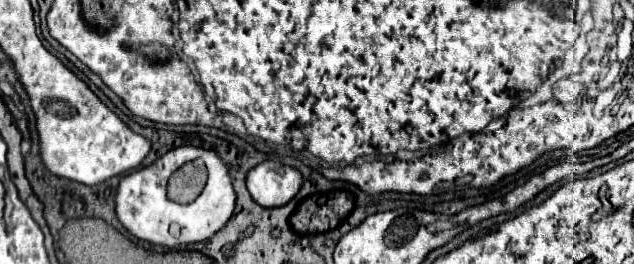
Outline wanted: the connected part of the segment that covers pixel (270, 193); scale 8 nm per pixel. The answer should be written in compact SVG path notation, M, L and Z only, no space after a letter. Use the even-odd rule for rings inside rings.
M266 160L246 174L246 188L262 208L278 208L288 204L300 190L302 176L292 166Z

